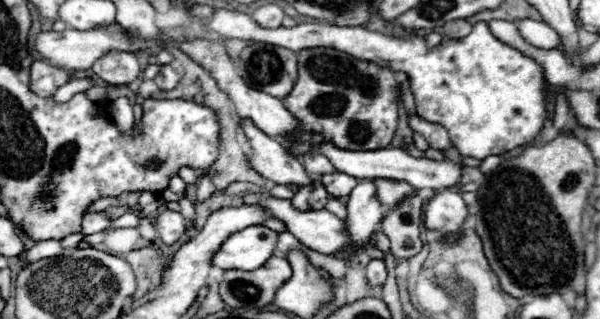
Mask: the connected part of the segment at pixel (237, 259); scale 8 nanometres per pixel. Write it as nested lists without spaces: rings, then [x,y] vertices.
[[[250,226],[234,232],[222,242],[222,248],[214,252],[212,264],[222,270],[256,270],[274,254],[276,236],[276,232],[264,226]]]

